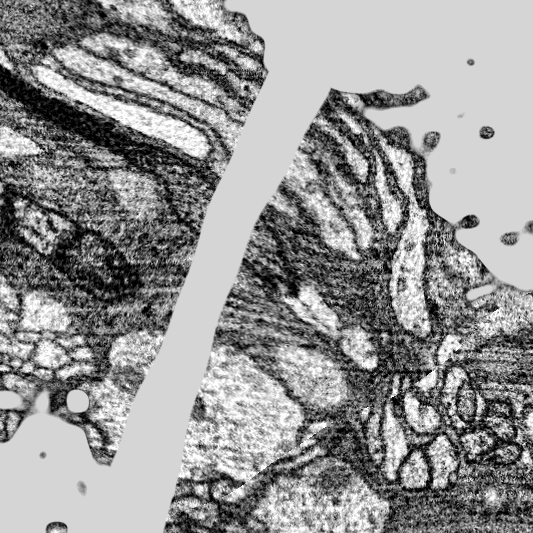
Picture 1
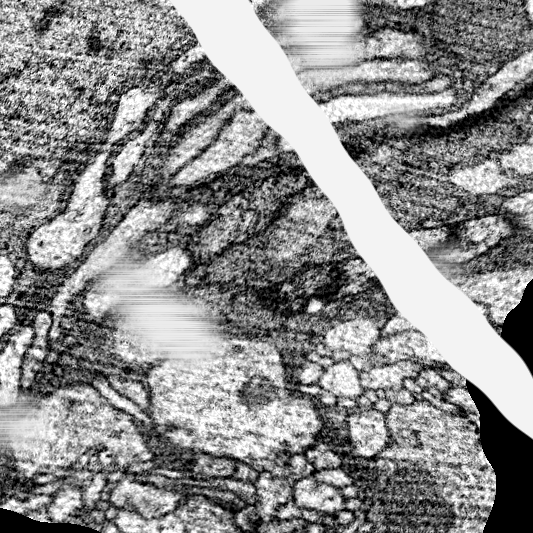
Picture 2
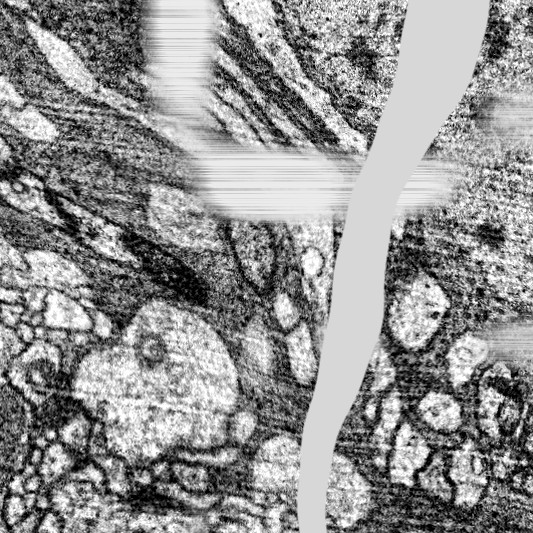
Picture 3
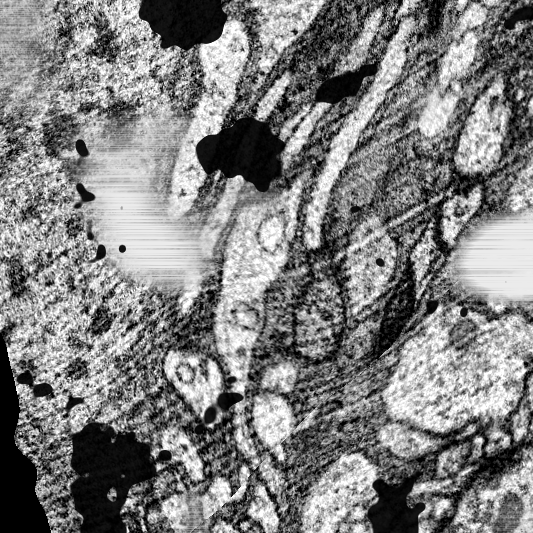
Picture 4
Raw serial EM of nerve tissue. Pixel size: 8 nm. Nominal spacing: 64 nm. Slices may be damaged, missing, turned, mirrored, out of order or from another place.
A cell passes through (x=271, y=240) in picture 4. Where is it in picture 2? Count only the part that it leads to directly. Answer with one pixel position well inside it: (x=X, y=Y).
(x=147, y=216)

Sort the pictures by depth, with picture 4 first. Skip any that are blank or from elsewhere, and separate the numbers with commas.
4, 3, 2, 1

